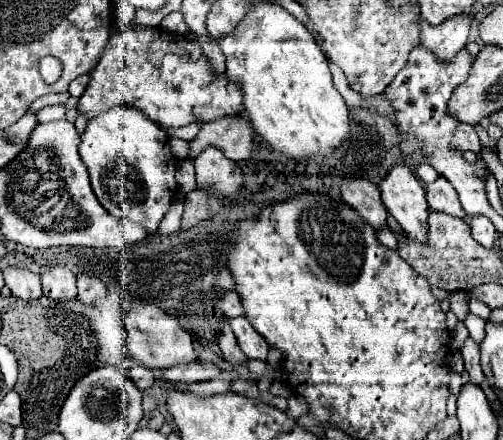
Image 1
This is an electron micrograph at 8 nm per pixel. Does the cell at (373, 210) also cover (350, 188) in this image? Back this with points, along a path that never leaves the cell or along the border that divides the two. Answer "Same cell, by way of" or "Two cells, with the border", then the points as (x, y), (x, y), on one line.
Same cell, by way of (359, 202)

